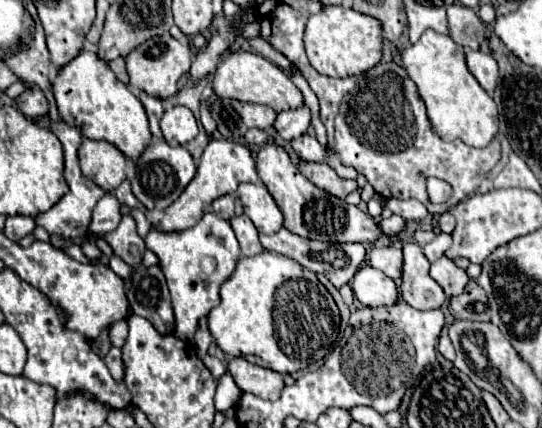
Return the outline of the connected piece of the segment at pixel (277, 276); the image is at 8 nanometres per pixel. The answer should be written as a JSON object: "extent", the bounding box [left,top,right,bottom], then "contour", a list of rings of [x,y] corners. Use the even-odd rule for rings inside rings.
{"extent":[208,250,340,374],"contour":[[[264,250],[256,256],[240,258],[234,274],[222,284],[220,296],[222,302],[208,314],[208,326],[214,340],[218,342],[218,348],[228,356],[244,356],[250,362],[280,374],[296,374],[306,370],[306,360],[308,366],[322,360],[334,346],[340,332],[340,312],[332,294],[314,272],[282,254]]]}

